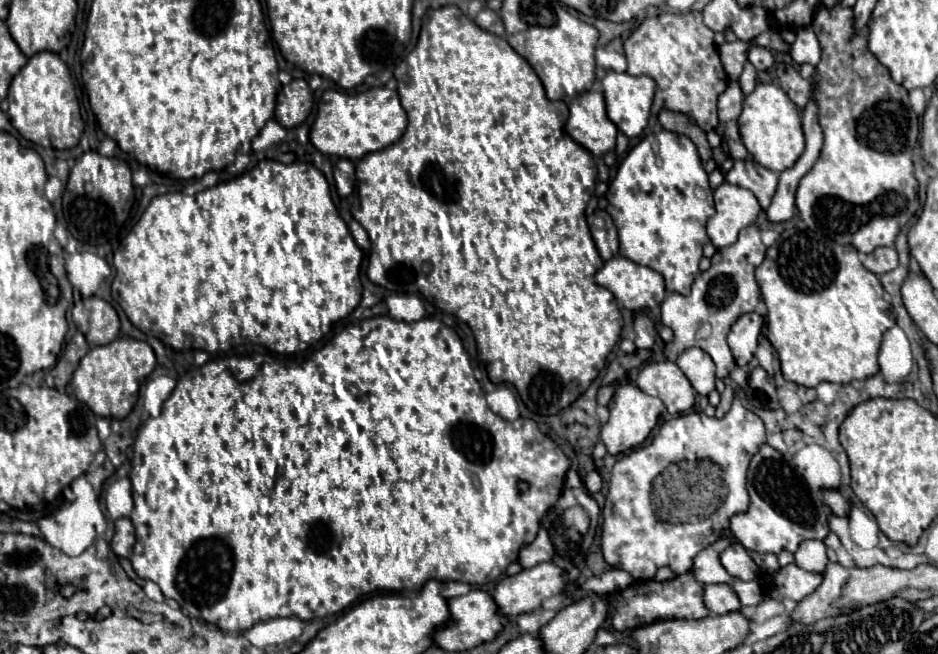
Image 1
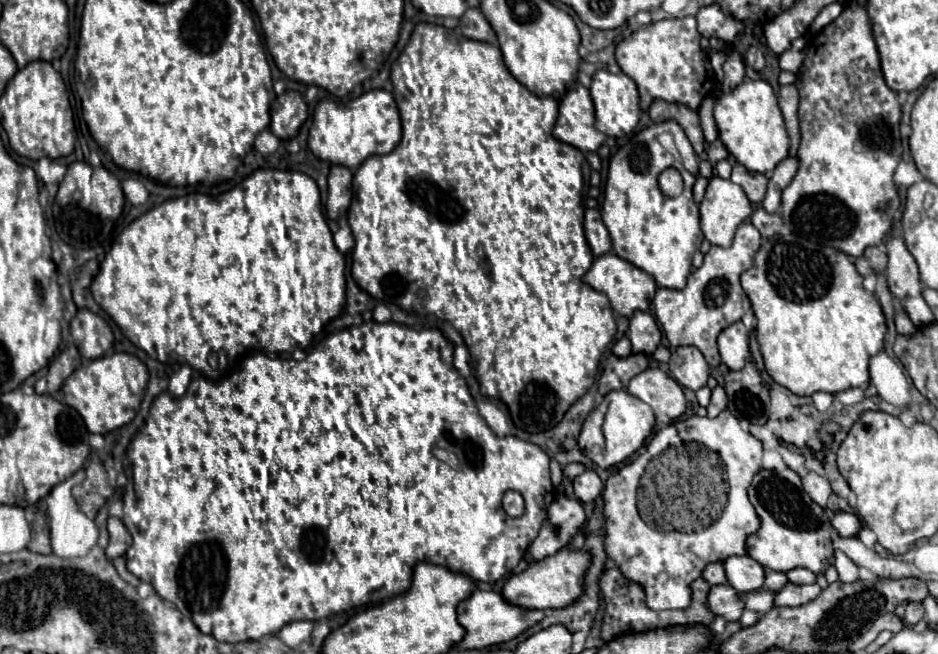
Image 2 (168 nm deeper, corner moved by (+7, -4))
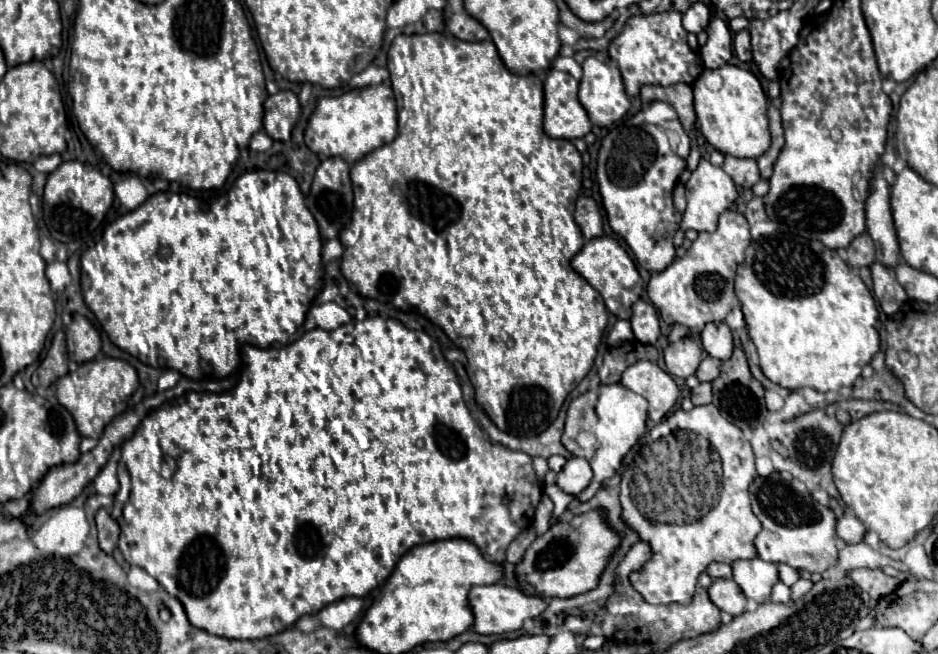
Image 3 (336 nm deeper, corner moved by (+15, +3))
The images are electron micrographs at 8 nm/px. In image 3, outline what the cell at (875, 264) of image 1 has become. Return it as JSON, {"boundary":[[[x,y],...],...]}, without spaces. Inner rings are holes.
{"boundary":[[[865,232],[857,236],[849,248],[847,248],[847,264],[853,268],[863,268],[863,266],[873,266],[875,262],[875,246],[871,236]]]}

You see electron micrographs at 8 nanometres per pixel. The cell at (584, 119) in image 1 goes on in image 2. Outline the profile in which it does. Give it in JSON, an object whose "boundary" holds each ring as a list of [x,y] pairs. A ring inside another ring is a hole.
{"boundary":[[[573,83],[559,101],[559,117],[553,137],[577,147],[583,153],[597,151],[605,135],[595,129],[595,107],[581,83]]]}

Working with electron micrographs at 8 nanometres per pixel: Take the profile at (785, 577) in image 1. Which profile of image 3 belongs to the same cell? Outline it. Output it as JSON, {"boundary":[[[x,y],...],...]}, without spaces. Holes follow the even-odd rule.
{"boundary":[[[799,578],[793,586],[791,586],[791,600],[799,600],[805,592],[809,592],[813,586],[811,580],[805,580],[805,578]]]}

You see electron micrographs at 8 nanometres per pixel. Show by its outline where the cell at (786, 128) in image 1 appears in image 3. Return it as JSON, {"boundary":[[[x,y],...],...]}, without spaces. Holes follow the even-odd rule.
{"boundary":[[[733,64],[717,70],[705,68],[697,78],[697,84],[693,84],[693,94],[699,128],[715,150],[735,158],[759,158],[769,150],[771,134],[767,118],[767,96],[755,74]]]}

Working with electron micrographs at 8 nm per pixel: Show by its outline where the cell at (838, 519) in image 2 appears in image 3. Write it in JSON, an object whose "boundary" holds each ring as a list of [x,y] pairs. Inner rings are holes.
{"boundary":[[[843,514],[841,518],[837,518],[837,536],[847,542],[847,544],[857,544],[863,540],[865,534],[865,526],[849,514]]]}

